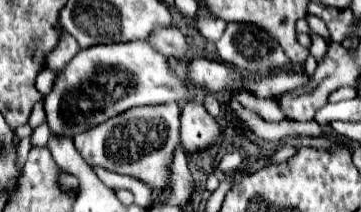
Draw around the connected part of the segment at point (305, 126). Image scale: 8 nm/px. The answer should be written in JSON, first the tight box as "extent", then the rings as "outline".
{"extent":[229,98,323,142],"outline":[[[235,98],[229,101],[234,115],[241,118],[251,132],[258,138],[270,142],[278,142],[288,135],[311,135],[321,137],[323,131],[317,121],[297,122],[284,120],[281,122],[266,122],[256,113],[245,109]]]}

